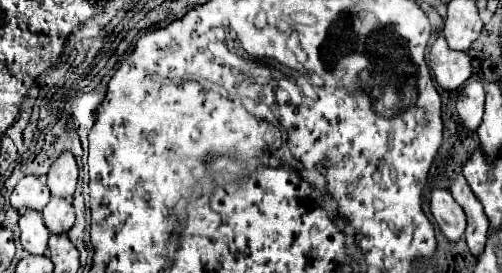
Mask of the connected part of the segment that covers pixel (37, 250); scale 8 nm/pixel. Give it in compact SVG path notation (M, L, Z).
M25 210L19 218L19 230L21 230L21 246L29 254L43 256L47 254L47 240L49 232L41 220L41 214L35 210Z

